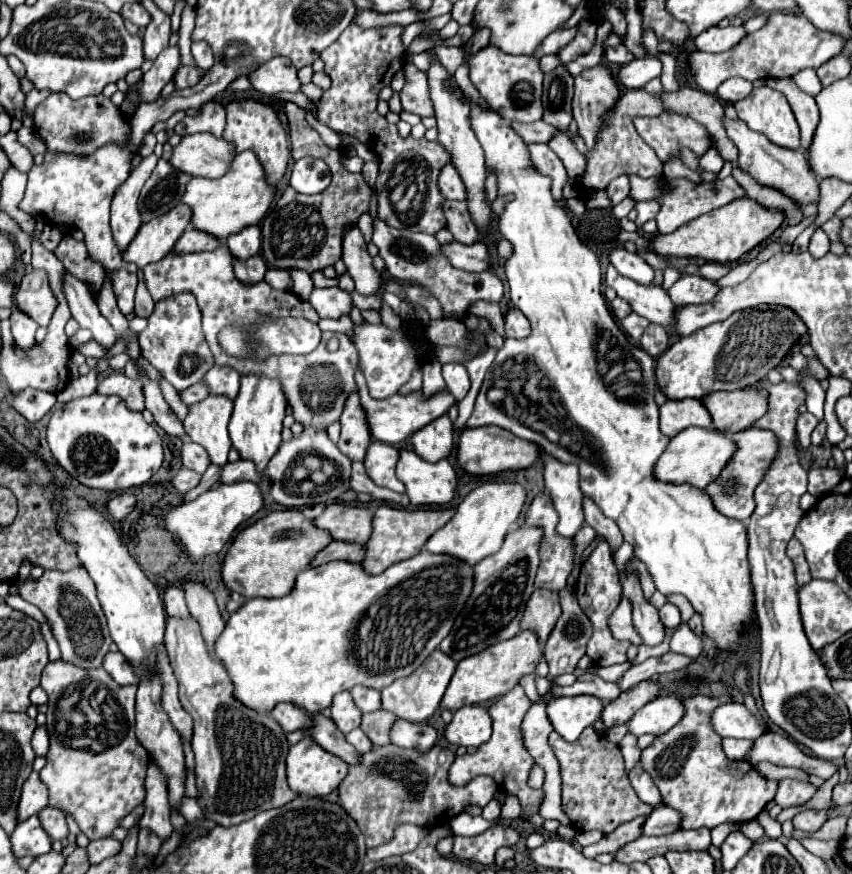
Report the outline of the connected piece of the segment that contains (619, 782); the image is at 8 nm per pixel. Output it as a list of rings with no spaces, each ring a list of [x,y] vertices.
[[[587,727],[577,741],[569,743],[557,731],[553,731],[549,735],[549,745],[561,763],[563,811],[577,831],[597,829],[607,835],[613,833],[619,825],[653,811],[653,807],[637,799],[637,793],[625,775],[621,749],[619,745],[611,743],[605,733],[597,733],[593,727]]]

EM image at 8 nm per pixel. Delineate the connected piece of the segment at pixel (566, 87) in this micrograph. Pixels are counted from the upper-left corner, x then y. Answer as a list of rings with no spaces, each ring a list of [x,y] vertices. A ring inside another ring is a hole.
[[[561,65],[555,71],[545,75],[543,81],[543,121],[553,125],[557,131],[567,133],[571,115],[571,99],[573,99],[573,77]]]

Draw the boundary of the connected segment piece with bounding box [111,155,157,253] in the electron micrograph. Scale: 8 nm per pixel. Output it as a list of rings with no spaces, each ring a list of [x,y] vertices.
[[[155,155],[145,157],[141,165],[131,171],[129,179],[117,189],[117,195],[111,203],[111,231],[115,245],[119,247],[121,253],[125,253],[125,249],[129,247],[129,243],[135,239],[137,231],[143,225],[137,209],[137,199],[143,183],[149,179],[155,165],[157,165]]]

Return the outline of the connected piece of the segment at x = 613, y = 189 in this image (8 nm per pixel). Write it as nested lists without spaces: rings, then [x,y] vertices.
[[[621,175],[621,177],[617,177],[617,179],[613,179],[613,181],[609,183],[609,187],[607,187],[607,197],[611,199],[613,205],[621,203],[627,195],[629,195],[629,179],[627,179],[627,175]]]

